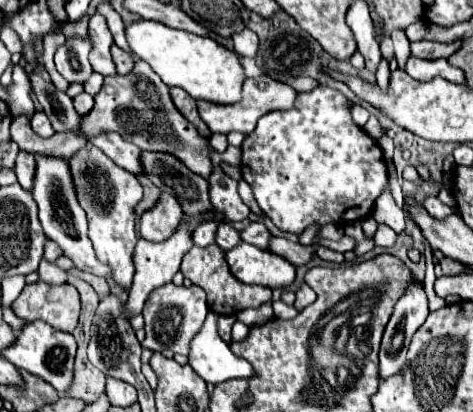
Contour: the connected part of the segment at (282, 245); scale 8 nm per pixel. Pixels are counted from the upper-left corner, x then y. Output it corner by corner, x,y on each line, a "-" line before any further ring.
270,238
268,250
286,258
292,266
302,266
310,260
310,256
314,254
312,246
302,246
298,242
292,242
288,238

